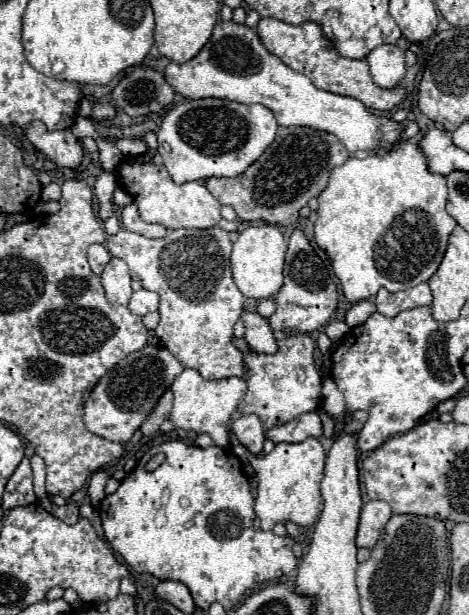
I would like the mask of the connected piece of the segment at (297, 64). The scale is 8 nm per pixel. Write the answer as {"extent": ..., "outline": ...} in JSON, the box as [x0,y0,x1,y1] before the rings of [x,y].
{"extent":[256,17,406,111],"outline":[[[264,17],[260,19],[258,27],[256,27],[264,47],[280,57],[290,69],[300,71],[304,75],[308,75],[312,79],[312,83],[324,91],[336,93],[336,95],[344,95],[344,97],[354,97],[360,99],[370,111],[392,111],[394,107],[398,107],[404,97],[406,97],[406,89],[404,87],[392,87],[392,89],[382,89],[372,81],[368,63],[364,59],[346,59],[340,57],[338,51],[334,49],[334,45],[324,37],[322,29],[318,23],[302,23],[302,25],[290,25],[284,23],[280,19],[272,19],[272,17]]]}

